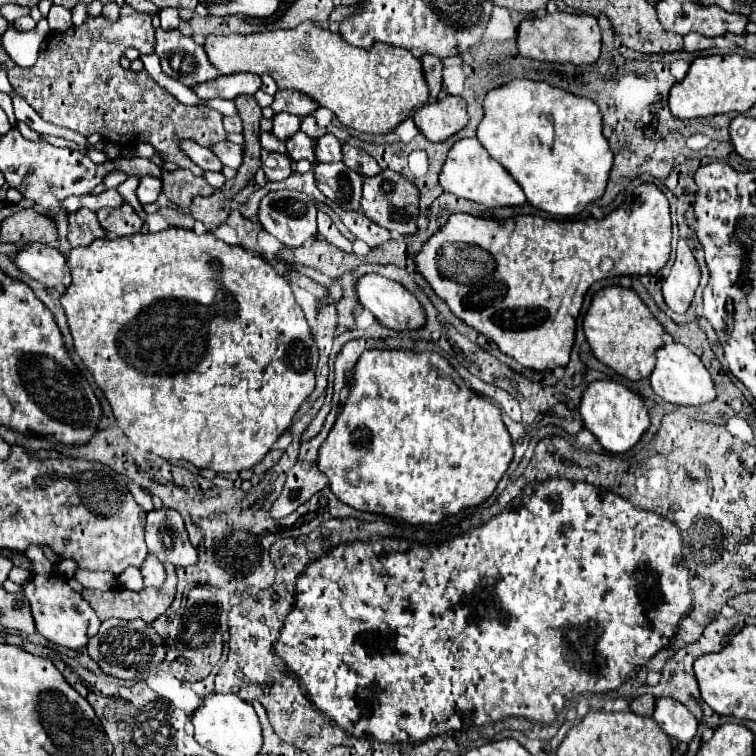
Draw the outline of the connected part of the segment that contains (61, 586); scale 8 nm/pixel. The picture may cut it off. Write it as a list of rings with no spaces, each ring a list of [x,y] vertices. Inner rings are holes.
[[[54,573],[52,575],[34,575],[22,587],[32,605],[36,629],[48,641],[68,647],[68,649],[80,649],[88,643],[90,637],[94,637],[98,633],[98,627],[100,627],[98,615],[94,613],[90,603],[82,599],[80,593],[70,589],[70,585],[64,579],[56,577]]]

